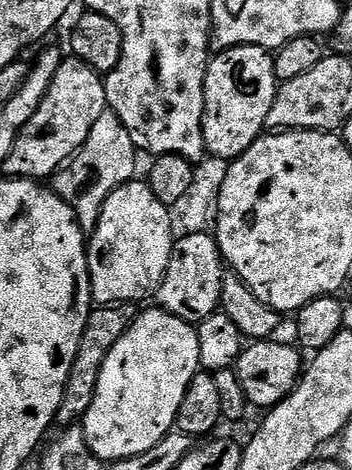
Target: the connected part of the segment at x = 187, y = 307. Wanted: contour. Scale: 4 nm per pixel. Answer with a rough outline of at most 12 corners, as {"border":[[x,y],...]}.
{"border":[[214,234],[176,238],[158,306],[197,325],[220,310]]}

